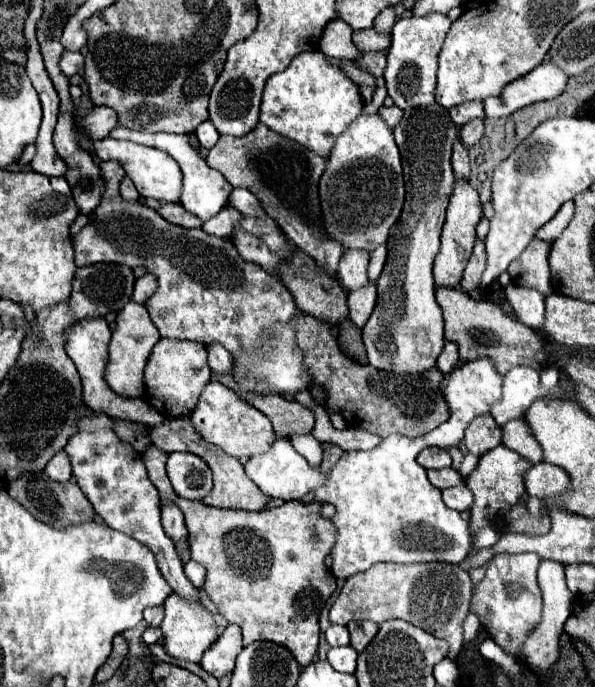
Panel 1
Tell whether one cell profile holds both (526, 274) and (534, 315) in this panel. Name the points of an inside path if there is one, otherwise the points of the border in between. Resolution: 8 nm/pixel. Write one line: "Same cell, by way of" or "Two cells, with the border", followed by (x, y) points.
Two cells, with the border (512, 283), (517, 284), (518, 286), (535, 288), (538, 292), (541, 292), (541, 295), (544, 295), (545, 297)

